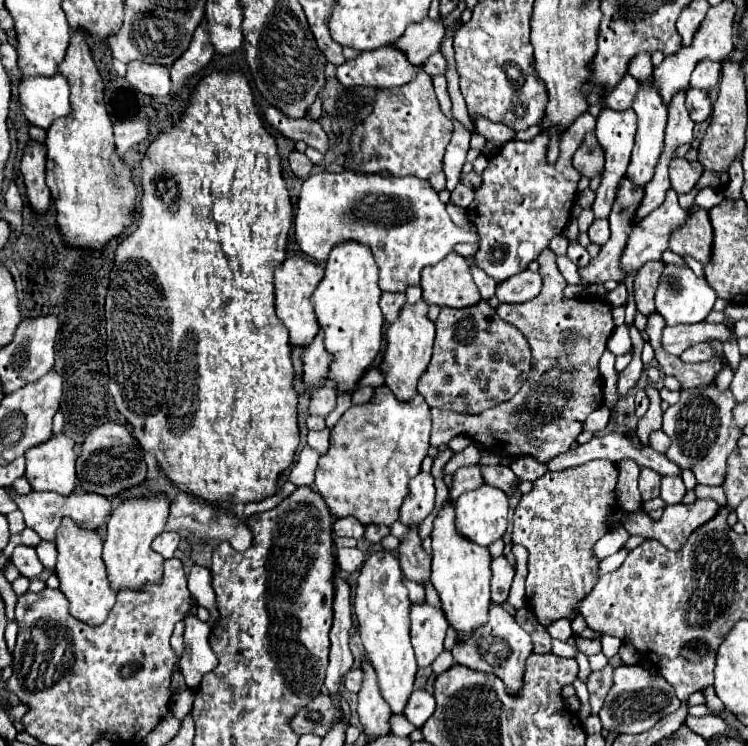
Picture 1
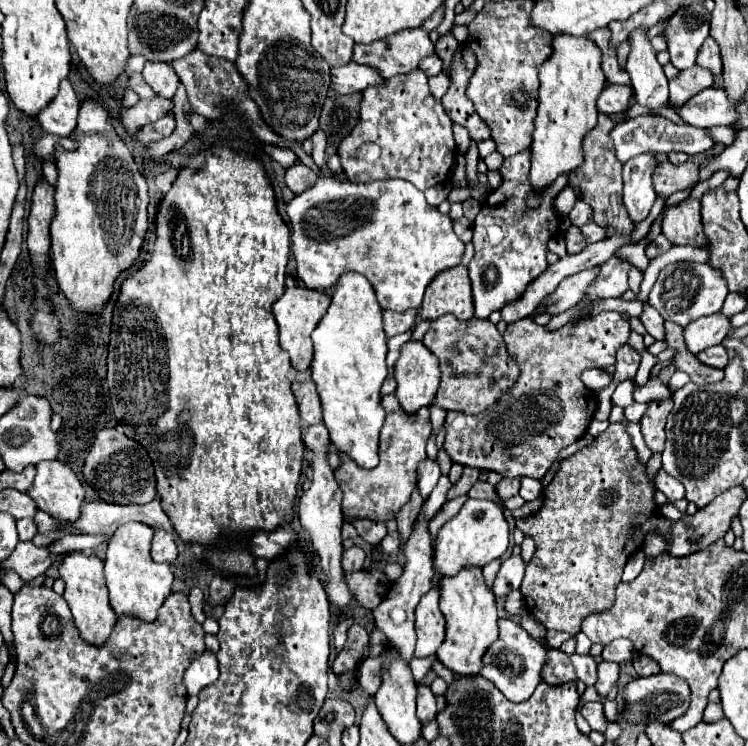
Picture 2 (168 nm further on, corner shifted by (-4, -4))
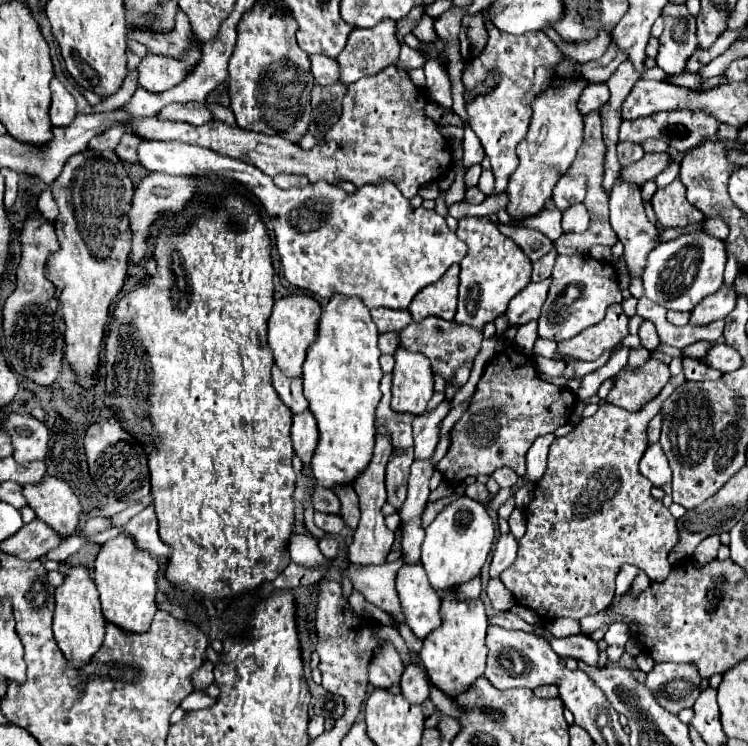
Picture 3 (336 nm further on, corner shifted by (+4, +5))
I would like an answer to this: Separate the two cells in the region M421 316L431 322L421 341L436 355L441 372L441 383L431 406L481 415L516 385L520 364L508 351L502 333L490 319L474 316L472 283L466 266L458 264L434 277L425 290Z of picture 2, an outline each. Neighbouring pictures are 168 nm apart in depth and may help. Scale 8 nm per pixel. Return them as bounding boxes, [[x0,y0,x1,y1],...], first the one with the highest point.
[[421,264,474,322],[421,314,521,415]]

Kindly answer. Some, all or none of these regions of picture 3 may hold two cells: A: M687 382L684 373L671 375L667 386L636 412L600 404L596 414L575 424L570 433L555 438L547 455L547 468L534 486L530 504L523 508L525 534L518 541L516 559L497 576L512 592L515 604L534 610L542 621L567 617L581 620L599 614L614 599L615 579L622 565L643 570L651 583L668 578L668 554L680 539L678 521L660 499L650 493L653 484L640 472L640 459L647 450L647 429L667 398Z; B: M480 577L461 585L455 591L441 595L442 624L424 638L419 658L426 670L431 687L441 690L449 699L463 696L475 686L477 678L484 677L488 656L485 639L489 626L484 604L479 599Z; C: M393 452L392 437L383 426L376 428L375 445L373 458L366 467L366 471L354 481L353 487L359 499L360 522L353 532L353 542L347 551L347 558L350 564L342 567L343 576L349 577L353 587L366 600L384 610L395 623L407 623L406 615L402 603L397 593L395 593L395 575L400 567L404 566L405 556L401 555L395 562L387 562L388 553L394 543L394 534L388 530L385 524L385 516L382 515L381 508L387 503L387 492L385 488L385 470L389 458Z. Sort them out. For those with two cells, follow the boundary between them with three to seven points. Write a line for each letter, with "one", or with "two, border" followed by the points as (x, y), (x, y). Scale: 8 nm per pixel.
A: one
B: two, border (454, 592), (453, 595), (459, 600), (478, 599)
C: two, border (386, 562), (363, 566), (350, 563)

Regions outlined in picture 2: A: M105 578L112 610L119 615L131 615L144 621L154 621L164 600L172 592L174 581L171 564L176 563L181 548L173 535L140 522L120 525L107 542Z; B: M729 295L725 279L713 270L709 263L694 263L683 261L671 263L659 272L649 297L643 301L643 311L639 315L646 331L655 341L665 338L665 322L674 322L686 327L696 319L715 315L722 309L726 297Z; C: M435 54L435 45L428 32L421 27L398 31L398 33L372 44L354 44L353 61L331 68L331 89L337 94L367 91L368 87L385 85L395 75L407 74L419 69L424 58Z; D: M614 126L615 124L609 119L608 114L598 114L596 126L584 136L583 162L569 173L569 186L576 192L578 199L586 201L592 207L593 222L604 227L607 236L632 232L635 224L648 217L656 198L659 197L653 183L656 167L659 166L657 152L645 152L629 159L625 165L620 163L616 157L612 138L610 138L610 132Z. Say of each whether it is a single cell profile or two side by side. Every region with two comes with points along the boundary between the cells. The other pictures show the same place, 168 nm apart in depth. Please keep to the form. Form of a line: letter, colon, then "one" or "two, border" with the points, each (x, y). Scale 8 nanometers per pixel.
A: two, border (155, 530), (150, 542), (150, 556), (155, 562), (171, 563)
B: two, border (647, 300), (655, 310), (665, 321)
C: two, border (353, 60), (373, 66), (386, 80)
D: two, border (624, 165), (621, 170), (622, 200), (629, 218), (634, 224)

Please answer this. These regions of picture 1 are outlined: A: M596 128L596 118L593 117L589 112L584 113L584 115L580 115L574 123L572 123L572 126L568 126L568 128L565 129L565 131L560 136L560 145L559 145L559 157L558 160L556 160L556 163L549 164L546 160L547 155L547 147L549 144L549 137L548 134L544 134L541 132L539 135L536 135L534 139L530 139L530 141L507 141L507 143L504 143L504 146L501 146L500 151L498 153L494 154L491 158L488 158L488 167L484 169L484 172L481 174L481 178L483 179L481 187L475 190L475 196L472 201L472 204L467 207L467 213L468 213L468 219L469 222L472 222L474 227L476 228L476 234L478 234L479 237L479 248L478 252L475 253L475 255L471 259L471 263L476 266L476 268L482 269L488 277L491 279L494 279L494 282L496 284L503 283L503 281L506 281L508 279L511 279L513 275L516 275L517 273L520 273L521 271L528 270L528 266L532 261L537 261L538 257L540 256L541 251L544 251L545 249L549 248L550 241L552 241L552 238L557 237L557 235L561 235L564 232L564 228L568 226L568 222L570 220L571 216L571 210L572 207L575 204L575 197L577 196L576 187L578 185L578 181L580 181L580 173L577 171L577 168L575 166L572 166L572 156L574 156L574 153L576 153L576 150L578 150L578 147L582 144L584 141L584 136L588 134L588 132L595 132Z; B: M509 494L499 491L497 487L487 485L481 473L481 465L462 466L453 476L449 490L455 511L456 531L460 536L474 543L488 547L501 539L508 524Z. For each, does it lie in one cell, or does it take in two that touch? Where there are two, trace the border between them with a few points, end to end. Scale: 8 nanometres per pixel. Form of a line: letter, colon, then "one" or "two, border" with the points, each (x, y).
A: one
B: two, border (485, 484), (467, 490), (452, 501)

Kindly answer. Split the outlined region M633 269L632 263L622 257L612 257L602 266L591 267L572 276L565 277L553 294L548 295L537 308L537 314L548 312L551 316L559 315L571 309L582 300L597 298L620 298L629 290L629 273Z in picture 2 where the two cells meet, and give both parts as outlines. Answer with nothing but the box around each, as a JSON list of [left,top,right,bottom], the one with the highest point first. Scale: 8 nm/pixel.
[[583,257,632,300],[537,266,600,316]]

